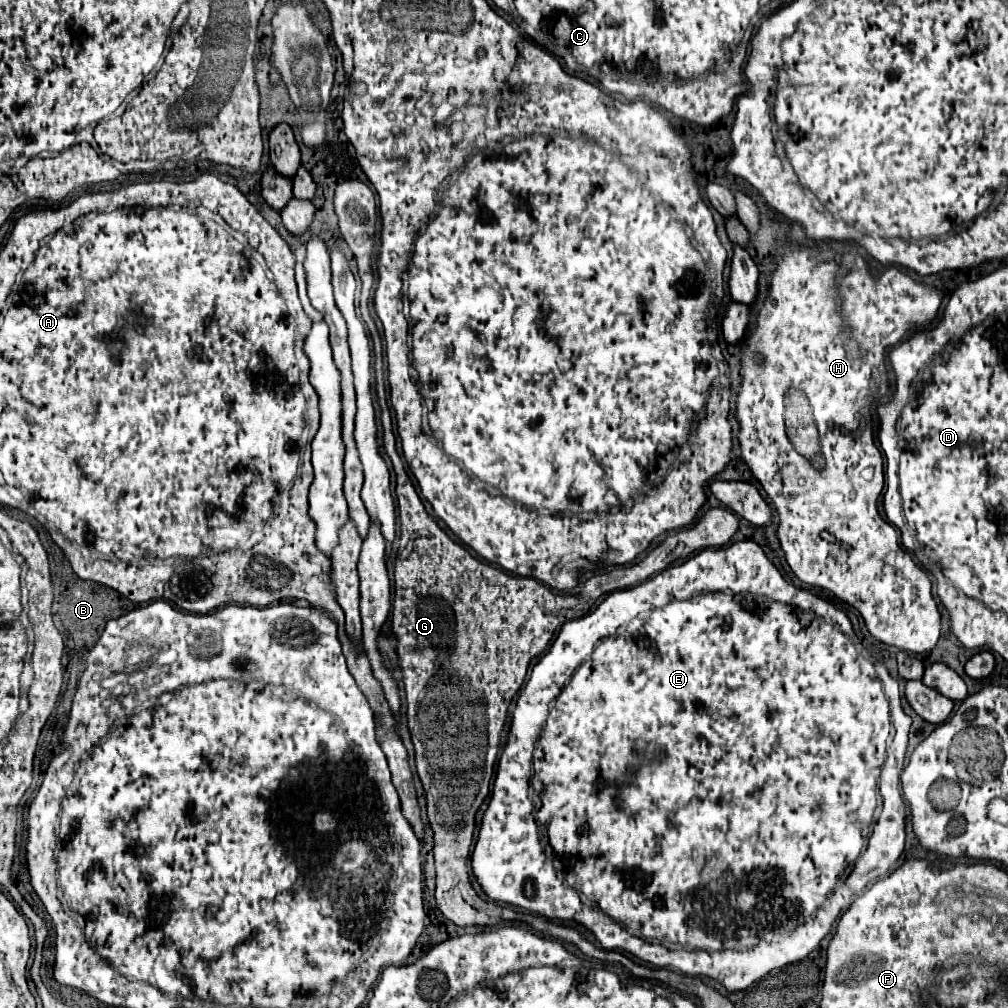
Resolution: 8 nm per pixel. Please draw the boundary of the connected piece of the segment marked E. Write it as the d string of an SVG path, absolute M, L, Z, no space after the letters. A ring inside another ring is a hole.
M738 541L730 547L704 549L682 565L668 567L662 573L630 589L610 593L586 617L566 621L546 655L534 665L512 713L510 731L498 759L492 797L482 815L478 841L470 857L472 873L482 891L492 901L510 903L552 921L576 921L594 933L602 949L626 951L656 967L672 967L672 971L682 975L704 975L718 981L728 993L744 991L760 981L764 975L768 975L772 969L798 963L808 957L830 933L838 915L848 907L848 899L854 899L858 893L864 891L866 885L878 881L880 875L886 877L890 873L890 867L904 851L906 816L910 815L912 822L910 805L904 799L902 789L902 773L912 757L911 754L906 760L912 719L901 706L898 680L890 677L886 666L874 659L861 645L850 619L839 608L826 597L822 596L820 599L806 589L790 585L758 543ZM606 757L614 757L610 769L606 769ZM878 794L882 811L874 823L874 813L878 813ZM536 825L546 829L548 845L554 851L554 857L550 859L554 861L554 865L544 865L546 855L540 847ZM784 871L790 877L786 887L782 879ZM792 881L800 881L800 897L798 889L792 887Z

